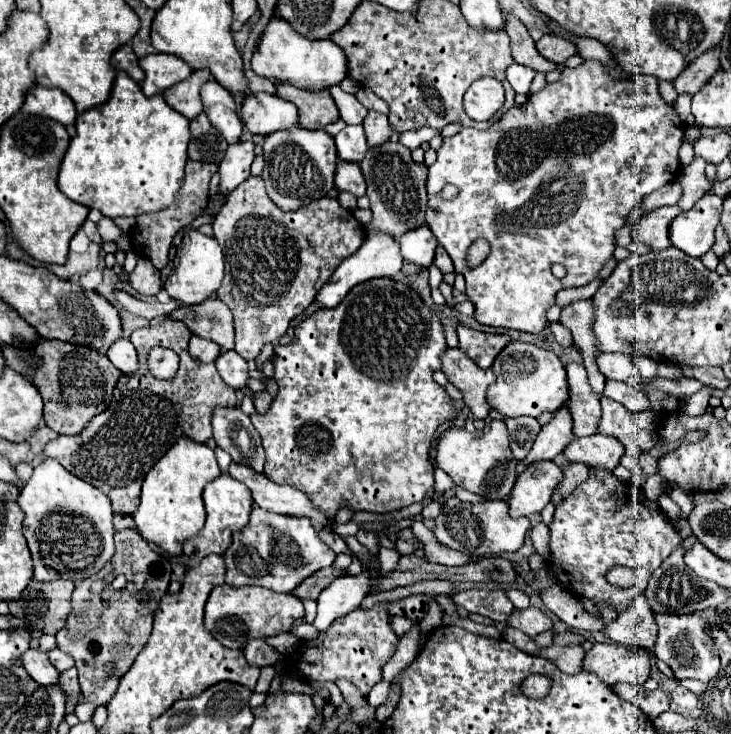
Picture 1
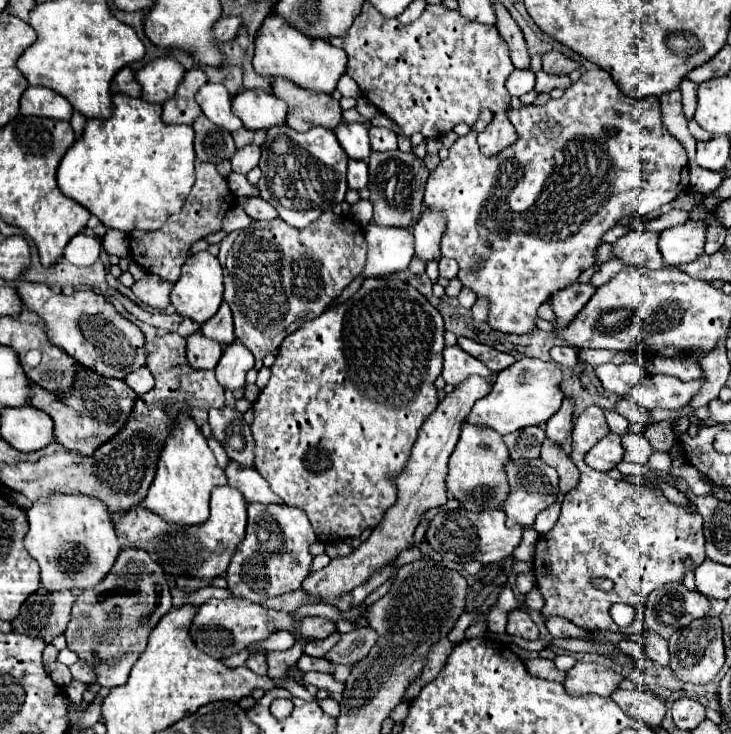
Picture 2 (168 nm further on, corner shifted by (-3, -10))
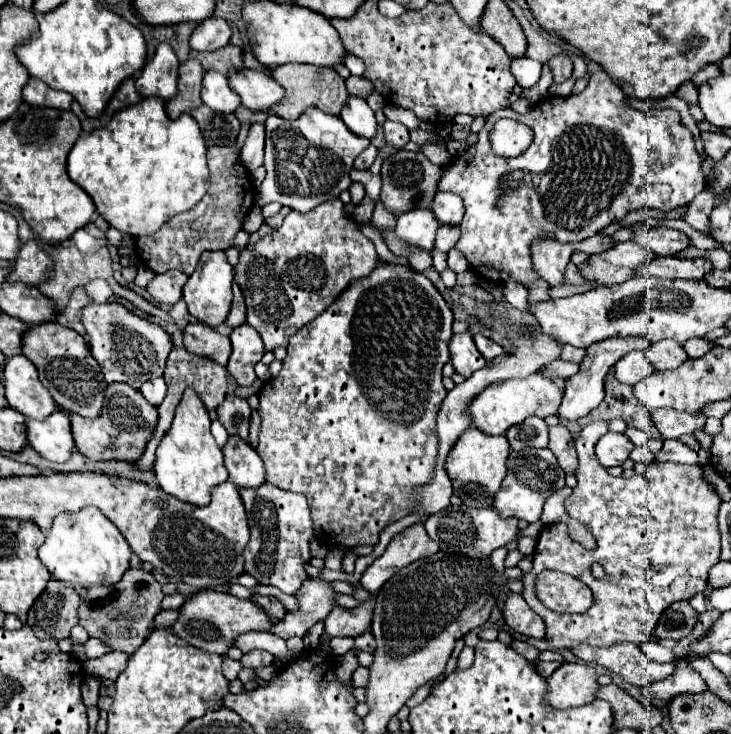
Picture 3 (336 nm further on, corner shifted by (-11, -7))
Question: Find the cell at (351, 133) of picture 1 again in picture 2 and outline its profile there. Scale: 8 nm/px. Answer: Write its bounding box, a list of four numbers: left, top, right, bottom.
[334,122,372,160]

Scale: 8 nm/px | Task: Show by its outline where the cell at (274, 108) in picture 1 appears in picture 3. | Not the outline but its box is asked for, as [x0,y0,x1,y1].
[228,69,286,113]

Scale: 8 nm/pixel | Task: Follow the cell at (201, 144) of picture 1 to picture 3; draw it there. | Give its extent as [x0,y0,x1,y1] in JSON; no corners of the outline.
[190,105,240,147]

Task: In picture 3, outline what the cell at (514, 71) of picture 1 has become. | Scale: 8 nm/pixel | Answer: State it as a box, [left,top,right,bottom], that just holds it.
[510,57,542,89]

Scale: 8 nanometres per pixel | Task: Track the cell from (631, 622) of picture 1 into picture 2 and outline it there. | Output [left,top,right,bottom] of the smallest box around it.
[644,630,670,666]

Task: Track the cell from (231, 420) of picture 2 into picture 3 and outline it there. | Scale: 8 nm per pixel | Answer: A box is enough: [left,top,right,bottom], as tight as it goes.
[216,395,250,443]

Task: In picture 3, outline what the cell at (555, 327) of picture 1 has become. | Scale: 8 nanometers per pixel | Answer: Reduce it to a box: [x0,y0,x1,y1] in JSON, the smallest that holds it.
[560,345,586,363]

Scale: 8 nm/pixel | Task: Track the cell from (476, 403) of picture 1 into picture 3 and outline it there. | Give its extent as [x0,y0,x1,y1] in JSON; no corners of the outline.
[450,331,486,377]

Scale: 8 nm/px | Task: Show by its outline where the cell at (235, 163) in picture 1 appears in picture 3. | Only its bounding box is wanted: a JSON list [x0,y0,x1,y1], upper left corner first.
[240,125,265,171]

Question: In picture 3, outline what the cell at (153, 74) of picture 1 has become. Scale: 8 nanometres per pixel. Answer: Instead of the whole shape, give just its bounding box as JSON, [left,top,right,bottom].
[136,43,180,99]

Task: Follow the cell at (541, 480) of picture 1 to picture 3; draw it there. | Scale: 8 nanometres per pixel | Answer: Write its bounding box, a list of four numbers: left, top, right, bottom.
[494,449,564,521]

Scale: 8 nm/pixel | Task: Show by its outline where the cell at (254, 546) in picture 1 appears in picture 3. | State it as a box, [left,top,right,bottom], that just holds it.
[240,483,314,595]

